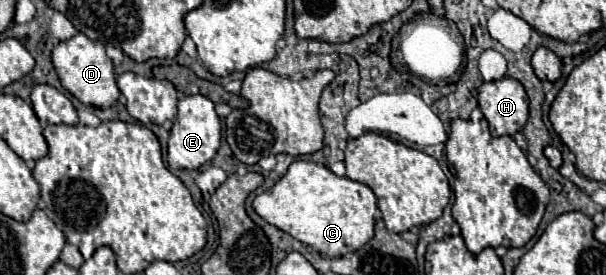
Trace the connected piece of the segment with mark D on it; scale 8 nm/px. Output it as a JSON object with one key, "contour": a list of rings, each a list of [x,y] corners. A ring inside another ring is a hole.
{"contour":[[[78,32],[70,40],[60,42],[52,52],[52,62],[58,72],[62,86],[76,96],[82,104],[96,106],[96,108],[110,108],[116,104],[120,90],[116,86],[116,74],[112,60],[106,56],[106,48],[98,40],[90,40],[86,34]]]}

